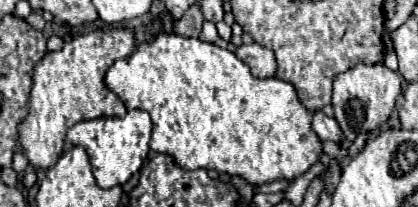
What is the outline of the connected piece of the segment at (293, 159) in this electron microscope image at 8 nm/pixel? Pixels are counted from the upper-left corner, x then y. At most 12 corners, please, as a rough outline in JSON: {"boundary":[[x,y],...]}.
{"boundary":[[160,33],[104,83],[150,149],[252,185],[320,157],[290,83]]}

